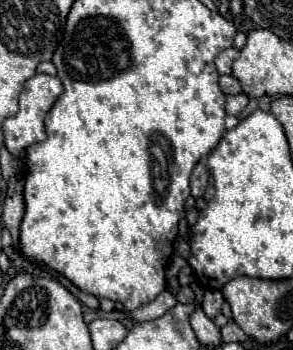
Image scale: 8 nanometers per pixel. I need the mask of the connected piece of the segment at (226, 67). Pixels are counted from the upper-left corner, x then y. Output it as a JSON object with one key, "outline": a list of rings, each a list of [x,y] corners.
{"outline":[[[234,47],[222,51],[218,57],[216,57],[216,69],[220,75],[230,75],[232,73],[232,61],[238,57],[238,51]]]}

